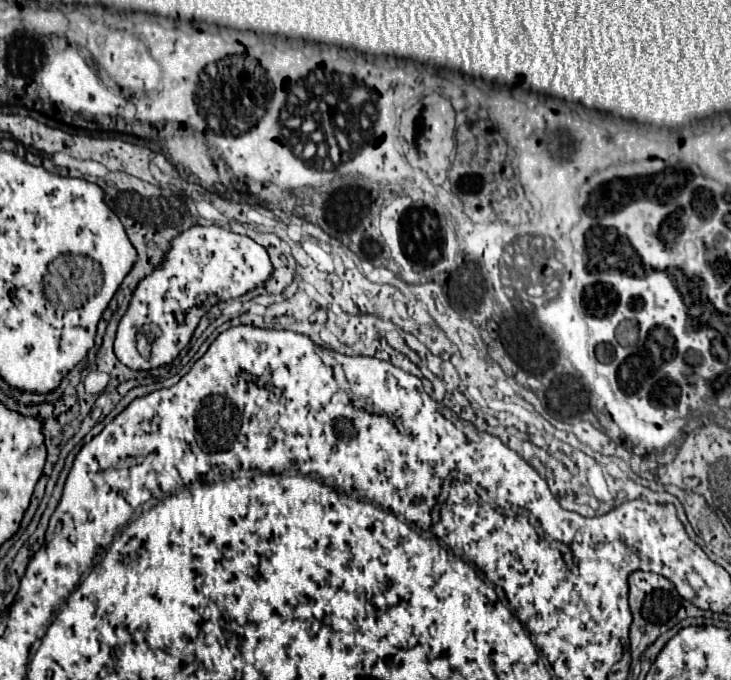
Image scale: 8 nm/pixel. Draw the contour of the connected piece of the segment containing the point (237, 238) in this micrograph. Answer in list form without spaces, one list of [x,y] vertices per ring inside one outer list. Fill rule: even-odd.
[[[192,226],[178,234],[164,256],[164,262],[154,268],[150,276],[138,282],[138,288],[132,294],[130,306],[122,316],[114,340],[116,358],[132,370],[150,370],[164,364],[170,364],[180,350],[190,342],[200,318],[218,302],[238,298],[248,290],[262,286],[272,274],[272,264],[266,250],[248,236],[234,234],[230,228],[222,226]]]

